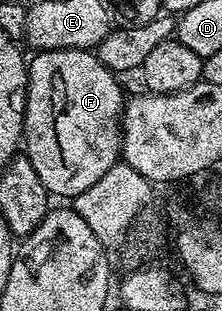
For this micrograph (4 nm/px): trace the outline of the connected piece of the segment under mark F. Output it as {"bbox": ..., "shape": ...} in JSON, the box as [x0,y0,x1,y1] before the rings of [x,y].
{"bbox":[22,50,126,200],"shape":[[[41,50],[35,55],[36,59],[27,63],[28,68],[28,97],[24,100],[24,136],[22,139],[23,149],[28,155],[30,164],[34,164],[34,172],[42,179],[42,184],[47,188],[49,195],[65,200],[71,200],[86,192],[90,184],[97,182],[104,173],[110,172],[110,168],[121,157],[120,153],[120,119],[124,111],[126,94],[120,91],[121,79],[112,73],[102,60],[96,57],[95,53],[90,50]]]}

